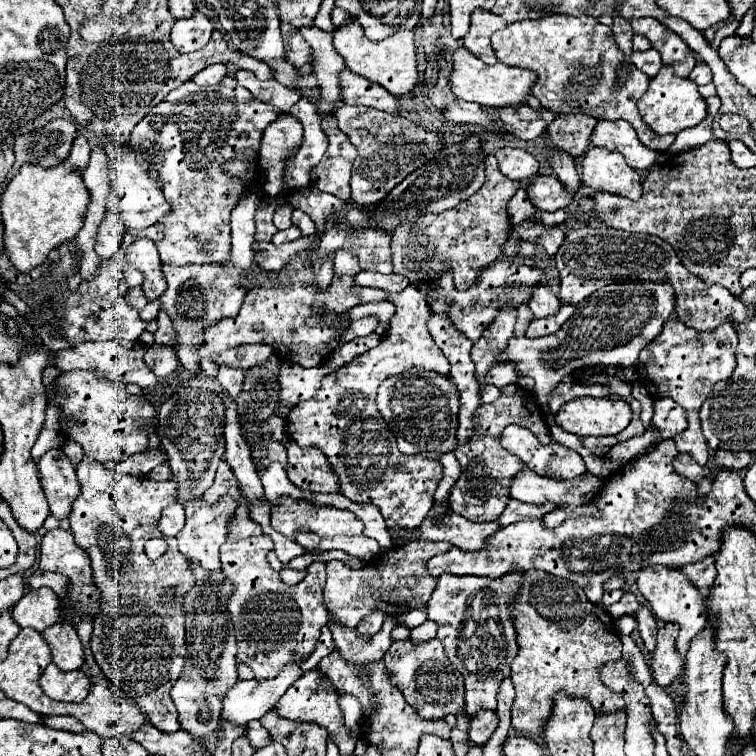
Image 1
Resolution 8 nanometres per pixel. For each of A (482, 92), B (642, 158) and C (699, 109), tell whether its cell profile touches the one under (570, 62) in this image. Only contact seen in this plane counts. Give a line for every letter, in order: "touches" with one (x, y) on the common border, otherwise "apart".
A: touches (524, 68)
B: touches (634, 130)
C: touches (644, 120)

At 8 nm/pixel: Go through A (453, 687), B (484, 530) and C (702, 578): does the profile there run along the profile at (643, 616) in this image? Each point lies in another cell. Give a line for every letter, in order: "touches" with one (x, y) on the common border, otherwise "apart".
A: apart
B: apart
C: apart

